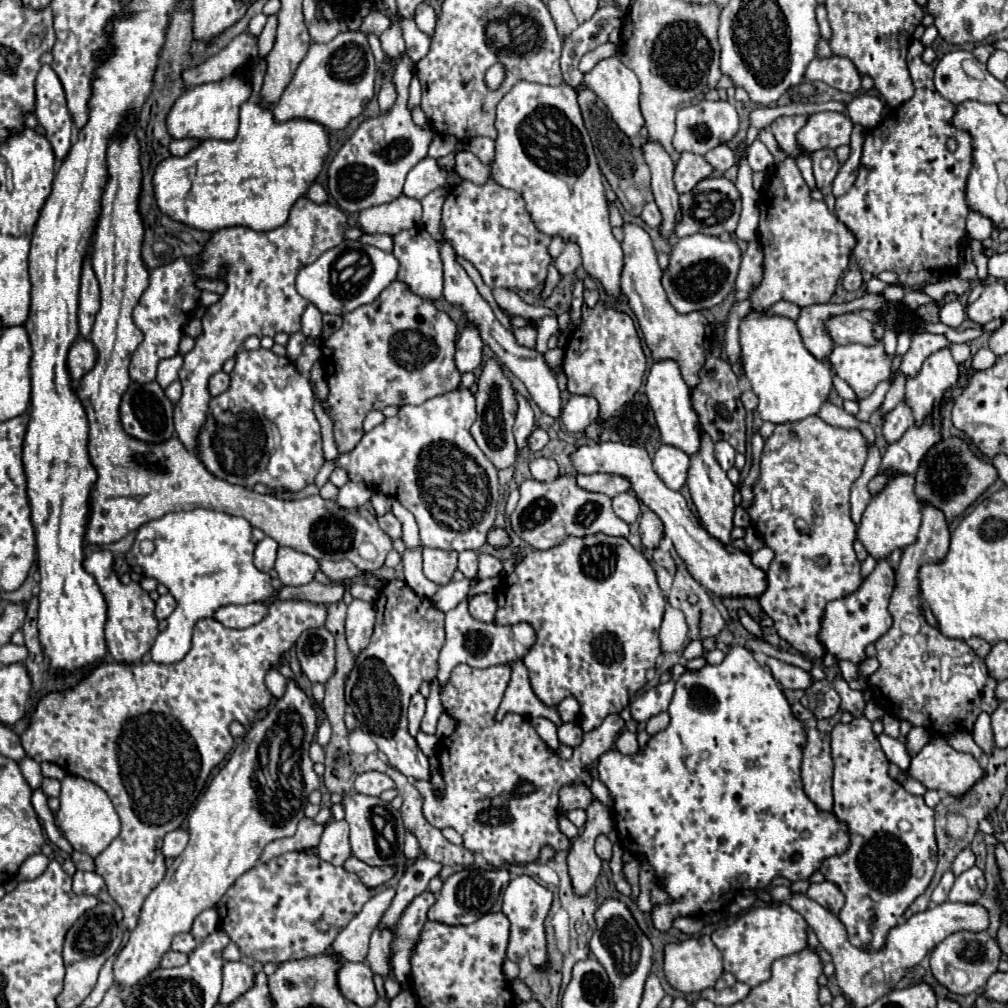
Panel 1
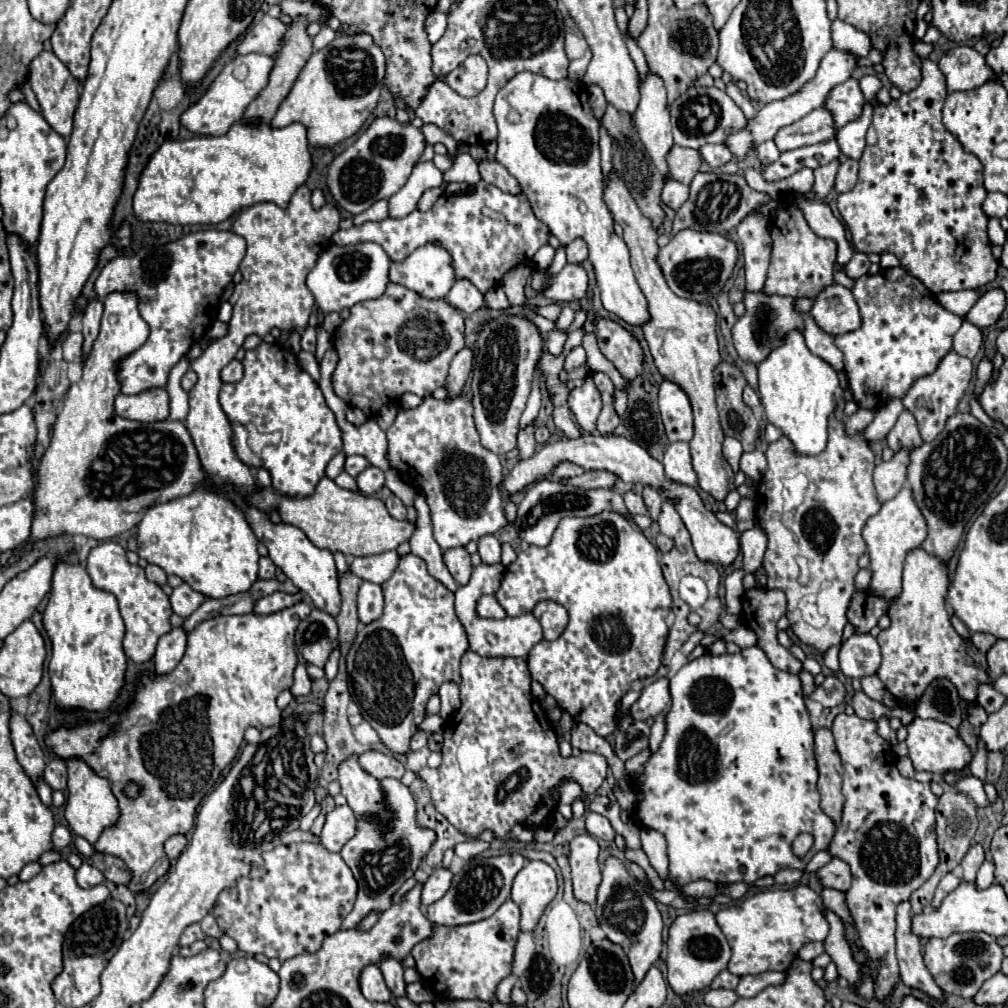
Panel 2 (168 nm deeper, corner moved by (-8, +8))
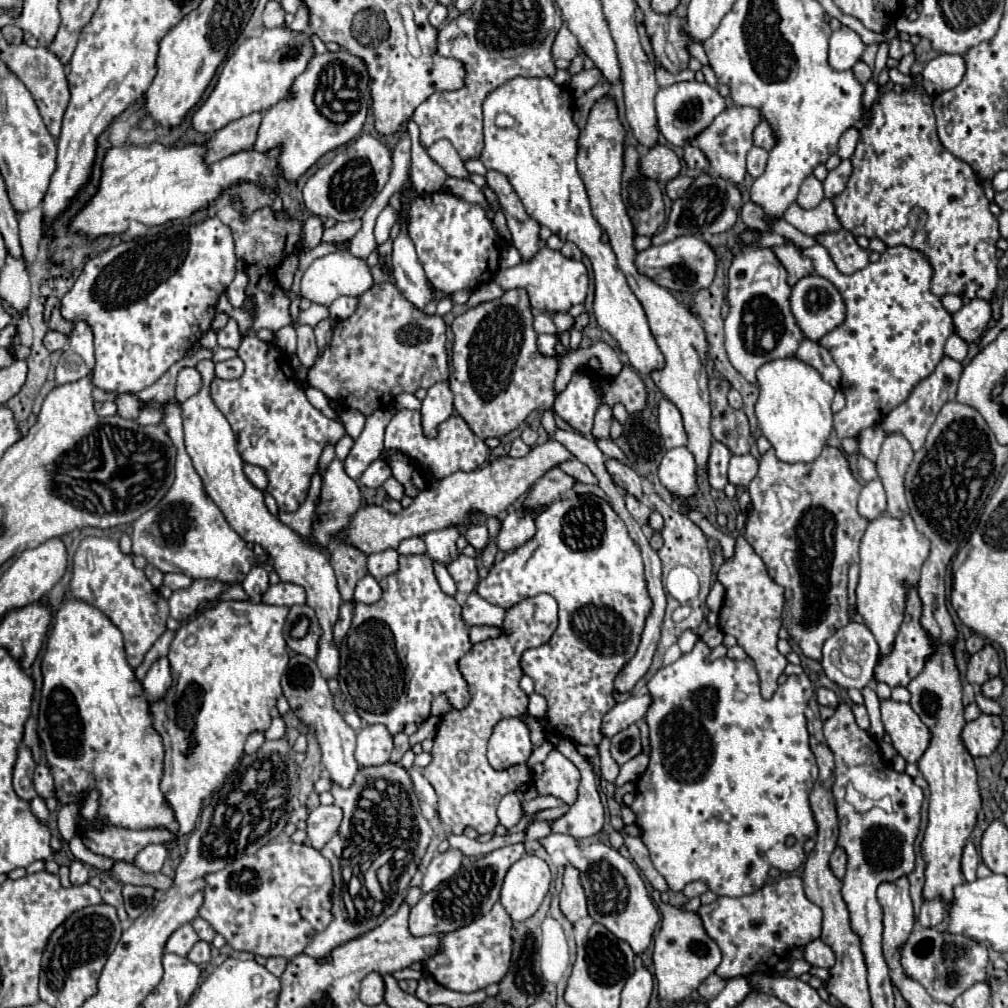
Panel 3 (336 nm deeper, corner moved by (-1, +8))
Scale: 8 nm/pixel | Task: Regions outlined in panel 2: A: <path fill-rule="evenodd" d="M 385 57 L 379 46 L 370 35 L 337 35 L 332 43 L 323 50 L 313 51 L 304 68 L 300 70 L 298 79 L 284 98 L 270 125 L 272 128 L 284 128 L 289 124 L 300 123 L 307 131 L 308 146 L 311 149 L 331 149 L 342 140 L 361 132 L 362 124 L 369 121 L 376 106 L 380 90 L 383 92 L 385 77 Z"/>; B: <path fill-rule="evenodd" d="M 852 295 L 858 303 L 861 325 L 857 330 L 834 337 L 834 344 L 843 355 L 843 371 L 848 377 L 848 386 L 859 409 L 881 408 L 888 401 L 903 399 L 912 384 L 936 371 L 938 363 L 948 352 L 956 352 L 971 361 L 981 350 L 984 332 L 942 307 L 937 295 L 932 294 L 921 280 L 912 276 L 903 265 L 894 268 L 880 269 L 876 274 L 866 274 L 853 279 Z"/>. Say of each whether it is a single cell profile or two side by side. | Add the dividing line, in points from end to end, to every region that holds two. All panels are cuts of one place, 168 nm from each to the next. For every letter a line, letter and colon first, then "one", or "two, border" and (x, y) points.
A: one
B: two, border (963, 319), (952, 338), (951, 347), (953, 350)

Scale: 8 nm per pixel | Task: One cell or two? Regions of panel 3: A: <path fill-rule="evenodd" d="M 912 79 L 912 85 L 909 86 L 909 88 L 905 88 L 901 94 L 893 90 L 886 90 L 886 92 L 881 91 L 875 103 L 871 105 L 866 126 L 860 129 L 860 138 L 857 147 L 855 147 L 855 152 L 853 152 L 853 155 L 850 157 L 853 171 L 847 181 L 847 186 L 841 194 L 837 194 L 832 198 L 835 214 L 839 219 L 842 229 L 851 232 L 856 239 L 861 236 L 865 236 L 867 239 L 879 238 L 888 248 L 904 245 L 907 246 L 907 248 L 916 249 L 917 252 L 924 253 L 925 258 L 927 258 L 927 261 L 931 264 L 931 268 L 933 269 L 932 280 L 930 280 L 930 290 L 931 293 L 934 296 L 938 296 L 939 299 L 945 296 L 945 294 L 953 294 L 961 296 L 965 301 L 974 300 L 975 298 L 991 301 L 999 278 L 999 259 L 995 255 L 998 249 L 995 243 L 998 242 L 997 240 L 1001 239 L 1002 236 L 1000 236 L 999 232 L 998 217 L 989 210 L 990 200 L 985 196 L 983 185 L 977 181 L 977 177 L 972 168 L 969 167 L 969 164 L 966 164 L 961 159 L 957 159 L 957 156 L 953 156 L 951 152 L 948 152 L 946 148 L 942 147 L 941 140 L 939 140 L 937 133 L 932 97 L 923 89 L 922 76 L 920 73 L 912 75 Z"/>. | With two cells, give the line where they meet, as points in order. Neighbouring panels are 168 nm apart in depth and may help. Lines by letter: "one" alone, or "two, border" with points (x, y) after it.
A: one

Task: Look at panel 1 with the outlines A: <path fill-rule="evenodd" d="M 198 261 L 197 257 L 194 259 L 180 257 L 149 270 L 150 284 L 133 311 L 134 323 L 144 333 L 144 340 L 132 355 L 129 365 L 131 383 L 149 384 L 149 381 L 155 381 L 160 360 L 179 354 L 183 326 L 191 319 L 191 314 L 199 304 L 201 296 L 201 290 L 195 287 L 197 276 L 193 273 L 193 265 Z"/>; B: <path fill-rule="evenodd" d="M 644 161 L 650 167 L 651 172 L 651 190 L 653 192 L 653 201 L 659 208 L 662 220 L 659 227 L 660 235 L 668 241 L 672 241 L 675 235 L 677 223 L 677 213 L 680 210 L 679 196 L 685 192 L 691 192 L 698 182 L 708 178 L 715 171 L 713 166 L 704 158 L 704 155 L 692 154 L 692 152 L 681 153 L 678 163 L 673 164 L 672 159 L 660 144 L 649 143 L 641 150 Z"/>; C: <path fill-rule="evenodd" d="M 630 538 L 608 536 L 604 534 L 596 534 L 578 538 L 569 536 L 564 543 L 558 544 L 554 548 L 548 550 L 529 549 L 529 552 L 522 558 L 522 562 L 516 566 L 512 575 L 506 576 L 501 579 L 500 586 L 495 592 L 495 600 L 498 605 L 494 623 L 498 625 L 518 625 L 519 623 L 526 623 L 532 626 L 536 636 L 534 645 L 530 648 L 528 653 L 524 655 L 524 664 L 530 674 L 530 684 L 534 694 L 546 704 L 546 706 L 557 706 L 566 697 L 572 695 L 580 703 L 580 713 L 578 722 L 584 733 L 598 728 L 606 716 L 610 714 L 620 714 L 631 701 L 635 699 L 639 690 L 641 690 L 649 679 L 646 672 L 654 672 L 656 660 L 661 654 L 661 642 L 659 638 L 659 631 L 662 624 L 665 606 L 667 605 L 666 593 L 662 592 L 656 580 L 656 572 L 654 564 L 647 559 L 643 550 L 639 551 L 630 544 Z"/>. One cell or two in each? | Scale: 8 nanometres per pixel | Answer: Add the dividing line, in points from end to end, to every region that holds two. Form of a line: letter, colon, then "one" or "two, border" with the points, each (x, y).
A: one
B: two, border (675, 164), (672, 181), (675, 189), (680, 194)
C: one

